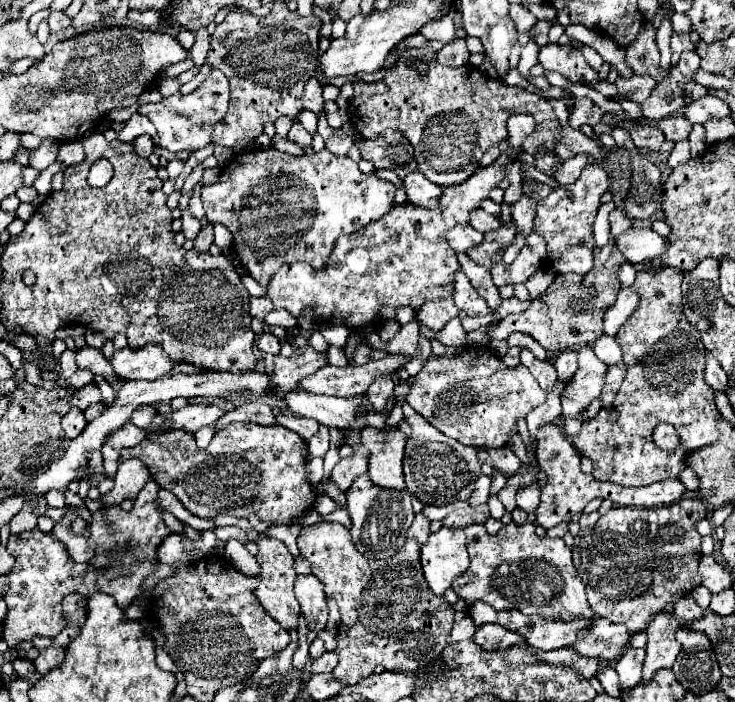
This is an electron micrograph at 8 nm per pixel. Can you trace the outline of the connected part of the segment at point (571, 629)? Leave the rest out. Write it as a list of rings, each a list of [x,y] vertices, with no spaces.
[[[476,601],[470,607],[470,615],[474,619],[474,625],[486,625],[486,621],[502,625],[508,631],[514,631],[518,635],[524,637],[524,641],[536,649],[542,651],[550,651],[550,649],[560,649],[560,647],[568,647],[574,645],[576,641],[580,641],[582,637],[586,637],[586,633],[590,633],[590,625],[594,623],[594,619],[574,619],[574,621],[562,621],[562,619],[544,619],[544,617],[528,617],[516,609],[506,609],[506,611],[498,611],[492,605],[486,605],[482,601]]]

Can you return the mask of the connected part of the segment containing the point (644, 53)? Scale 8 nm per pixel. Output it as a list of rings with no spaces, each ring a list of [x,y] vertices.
[[[644,23],[638,37],[634,39],[634,49],[626,49],[626,61],[634,69],[636,75],[650,75],[656,81],[668,77],[668,71],[662,71],[658,61],[658,45],[656,45],[656,29],[650,23]]]

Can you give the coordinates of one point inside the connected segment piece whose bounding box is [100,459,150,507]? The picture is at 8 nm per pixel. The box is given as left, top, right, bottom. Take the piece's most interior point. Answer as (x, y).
(131, 475)

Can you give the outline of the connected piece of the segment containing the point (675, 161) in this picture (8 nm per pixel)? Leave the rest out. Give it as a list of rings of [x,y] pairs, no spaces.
[[[680,141],[680,143],[676,143],[674,145],[674,149],[672,149],[672,153],[670,153],[670,157],[668,157],[668,167],[676,167],[676,165],[680,165],[680,163],[686,163],[690,159],[690,143],[686,143],[686,141]]]

